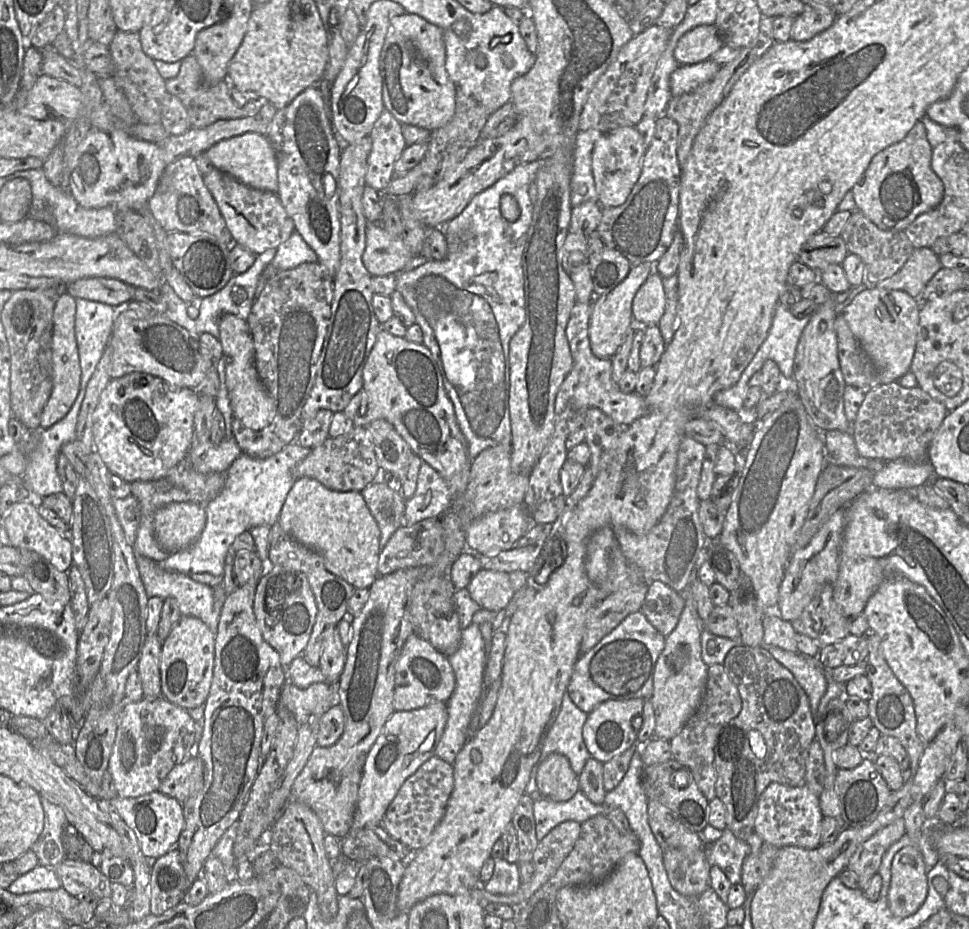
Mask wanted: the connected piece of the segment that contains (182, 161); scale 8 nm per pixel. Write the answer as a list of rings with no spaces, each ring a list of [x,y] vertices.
[[[184,156],[166,166],[155,193],[148,200],[148,209],[168,232],[210,233],[219,241],[234,243],[232,234],[210,190],[204,183],[196,158]]]

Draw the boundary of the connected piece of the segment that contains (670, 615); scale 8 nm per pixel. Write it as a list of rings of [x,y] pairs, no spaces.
[[[649,581],[640,611],[664,637],[676,627],[685,606],[681,593],[665,583]]]

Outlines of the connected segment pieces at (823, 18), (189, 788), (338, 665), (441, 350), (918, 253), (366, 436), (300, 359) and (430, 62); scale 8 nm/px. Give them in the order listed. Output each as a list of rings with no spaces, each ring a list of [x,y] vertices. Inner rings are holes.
[[[815,6],[797,16],[791,28],[791,39],[808,41],[829,28],[838,15],[829,6]]]
[[[194,755],[176,765],[162,781],[159,790],[184,802],[201,788],[203,777],[203,762]]]
[[[336,629],[325,638],[319,659],[319,669],[325,682],[335,684],[346,661],[346,646],[342,643]]]
[[[541,158],[517,165],[492,186],[476,194],[458,215],[438,227],[442,228],[448,247],[443,260],[429,259],[412,270],[396,274],[396,289],[412,309],[415,323],[422,331],[422,344],[429,349],[438,366],[457,423],[467,441],[470,460],[489,447],[511,444],[509,341],[525,319],[521,259],[533,215],[529,187],[535,182],[542,165]],[[503,194],[513,196],[520,208],[520,216],[513,222],[507,221],[501,214],[500,199]]]
[[[916,248],[896,274],[874,286],[878,289],[904,291],[920,299],[929,281],[941,268],[943,266],[939,257],[931,248]]]
[[[354,426],[346,434],[328,437],[322,444],[311,450],[295,469],[295,479],[308,477],[317,480],[334,491],[361,492],[379,473],[371,435],[365,427]]]
[[[306,262],[276,273],[265,283],[263,290],[255,298],[246,322],[253,338],[257,374],[273,401],[274,412],[269,423],[257,431],[245,428],[237,418],[233,417],[232,436],[242,454],[254,458],[271,456],[295,441],[301,431],[302,410],[315,383],[317,363],[331,316],[333,278],[320,262]]]
[[[407,12],[392,18],[379,60],[384,108],[401,124],[429,131],[447,124],[455,113],[457,87],[446,71],[445,62],[446,48],[441,28]]]

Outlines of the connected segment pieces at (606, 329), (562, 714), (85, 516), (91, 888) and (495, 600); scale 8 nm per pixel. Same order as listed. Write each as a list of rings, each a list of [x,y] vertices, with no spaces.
[[[650,263],[632,266],[627,276],[614,289],[606,294],[593,296],[589,321],[589,340],[591,350],[596,357],[611,359],[617,351],[627,330],[635,323],[632,313],[633,298],[652,271],[654,271],[654,265]]]
[[[567,691],[563,694],[561,707],[557,717],[545,735],[538,762],[530,772],[525,794],[541,797],[537,793],[535,778],[538,765],[548,755],[559,753],[567,757],[573,771],[579,775],[586,761],[591,757],[583,740],[582,730],[587,714],[579,709],[571,700]]]
[[[78,477],[75,494],[72,498],[73,514],[68,526],[72,543],[73,564],[79,569],[89,605],[106,598],[114,577],[113,540],[109,519],[89,481]]]
[[[66,857],[58,863],[54,870],[61,886],[71,895],[83,893],[97,897],[110,897],[110,880],[101,872],[98,861],[85,862],[81,859]]]
[[[484,568],[471,579],[466,588],[481,608],[493,612],[504,610],[514,594],[509,573]]]

